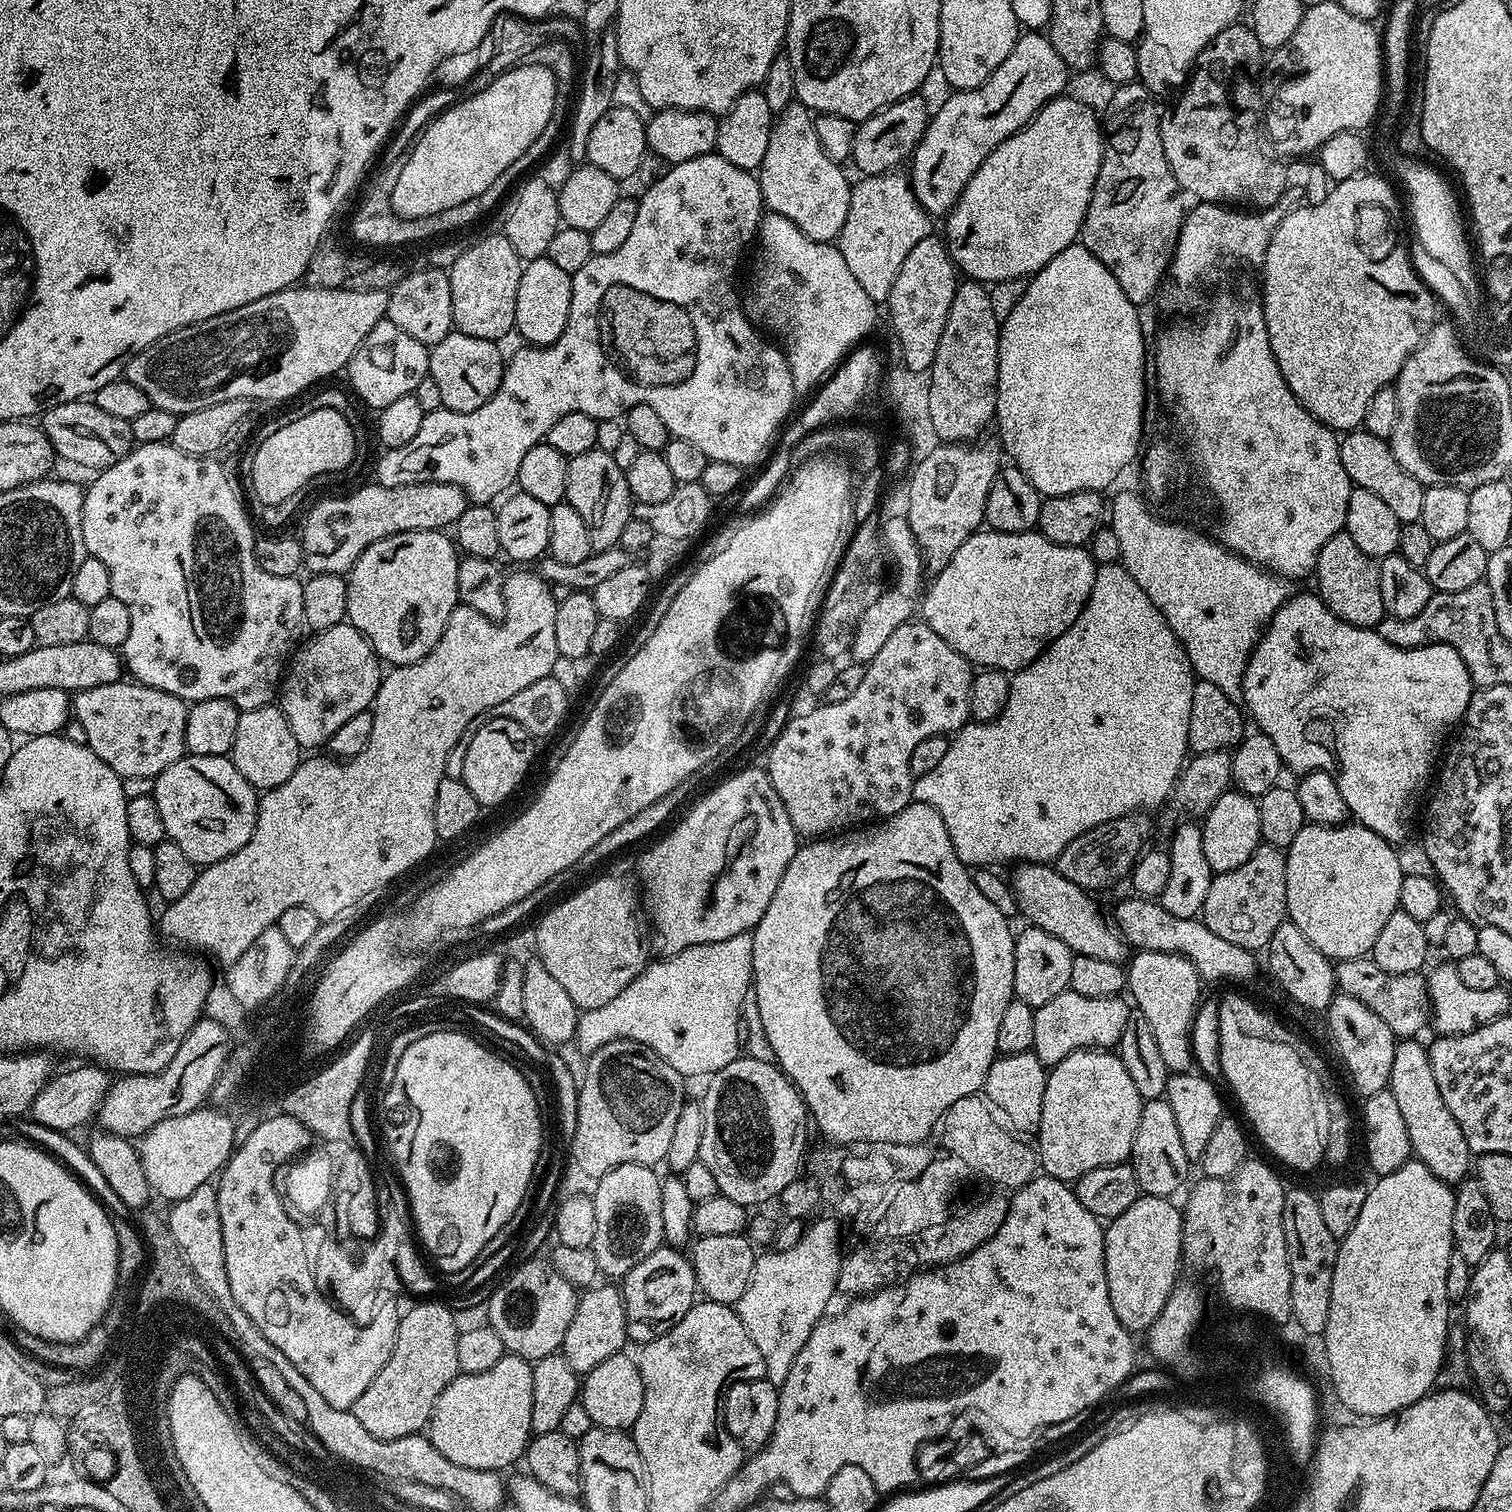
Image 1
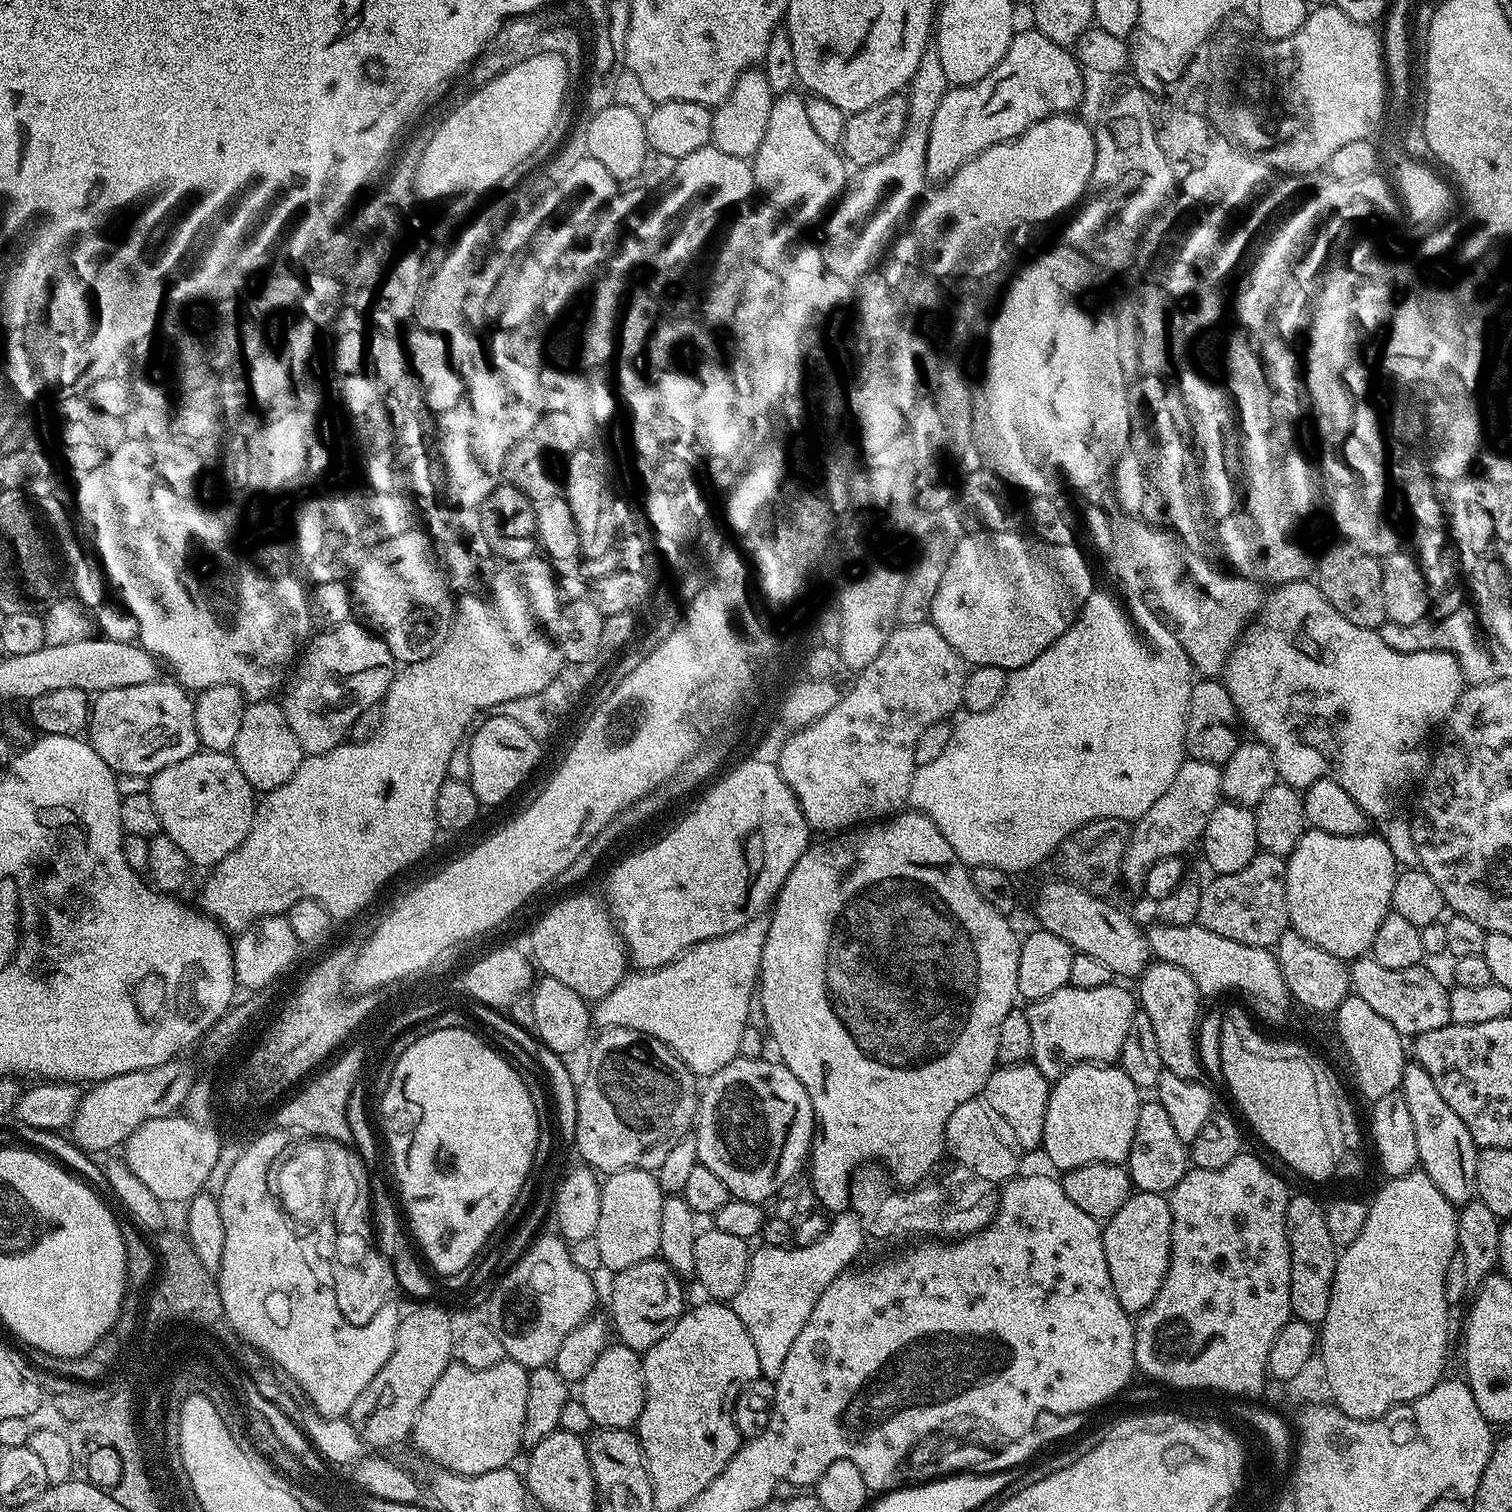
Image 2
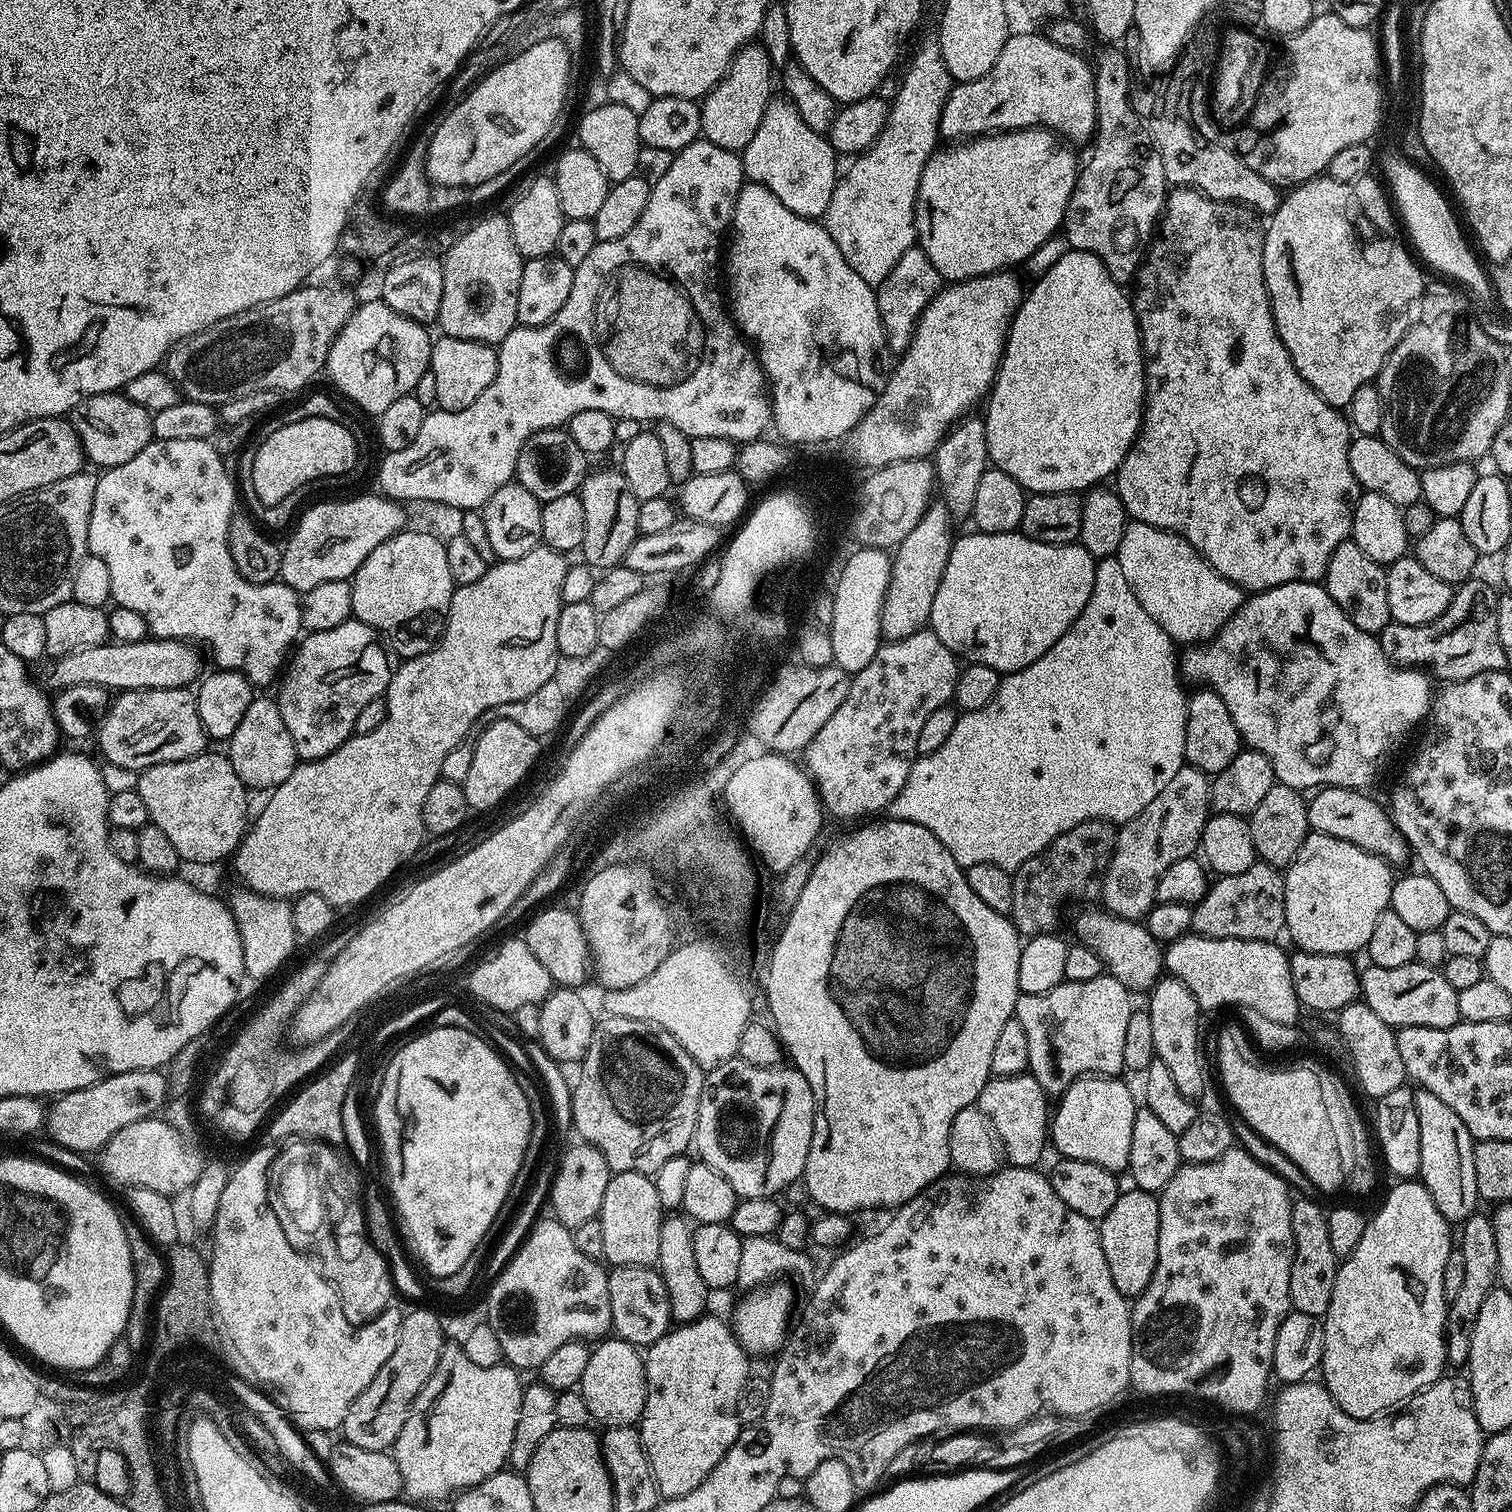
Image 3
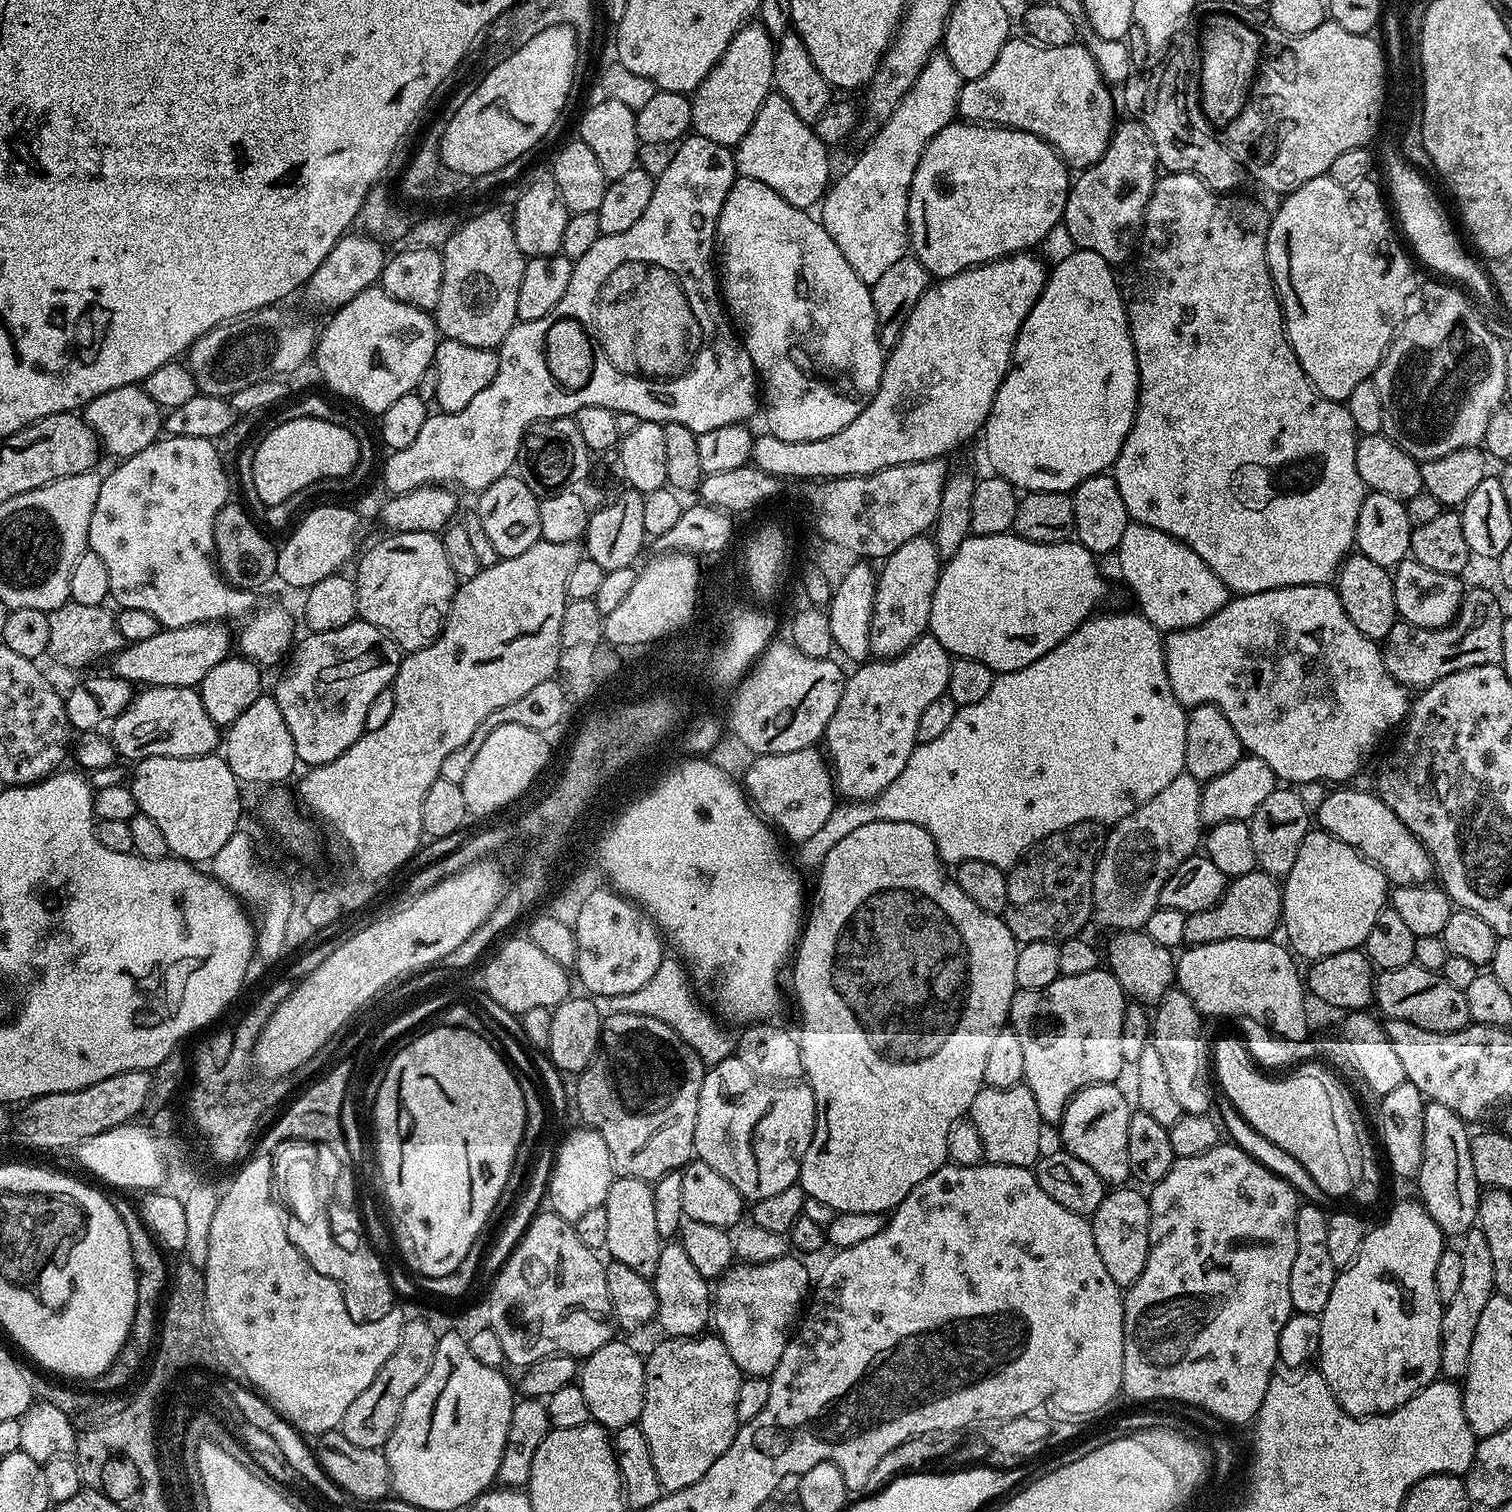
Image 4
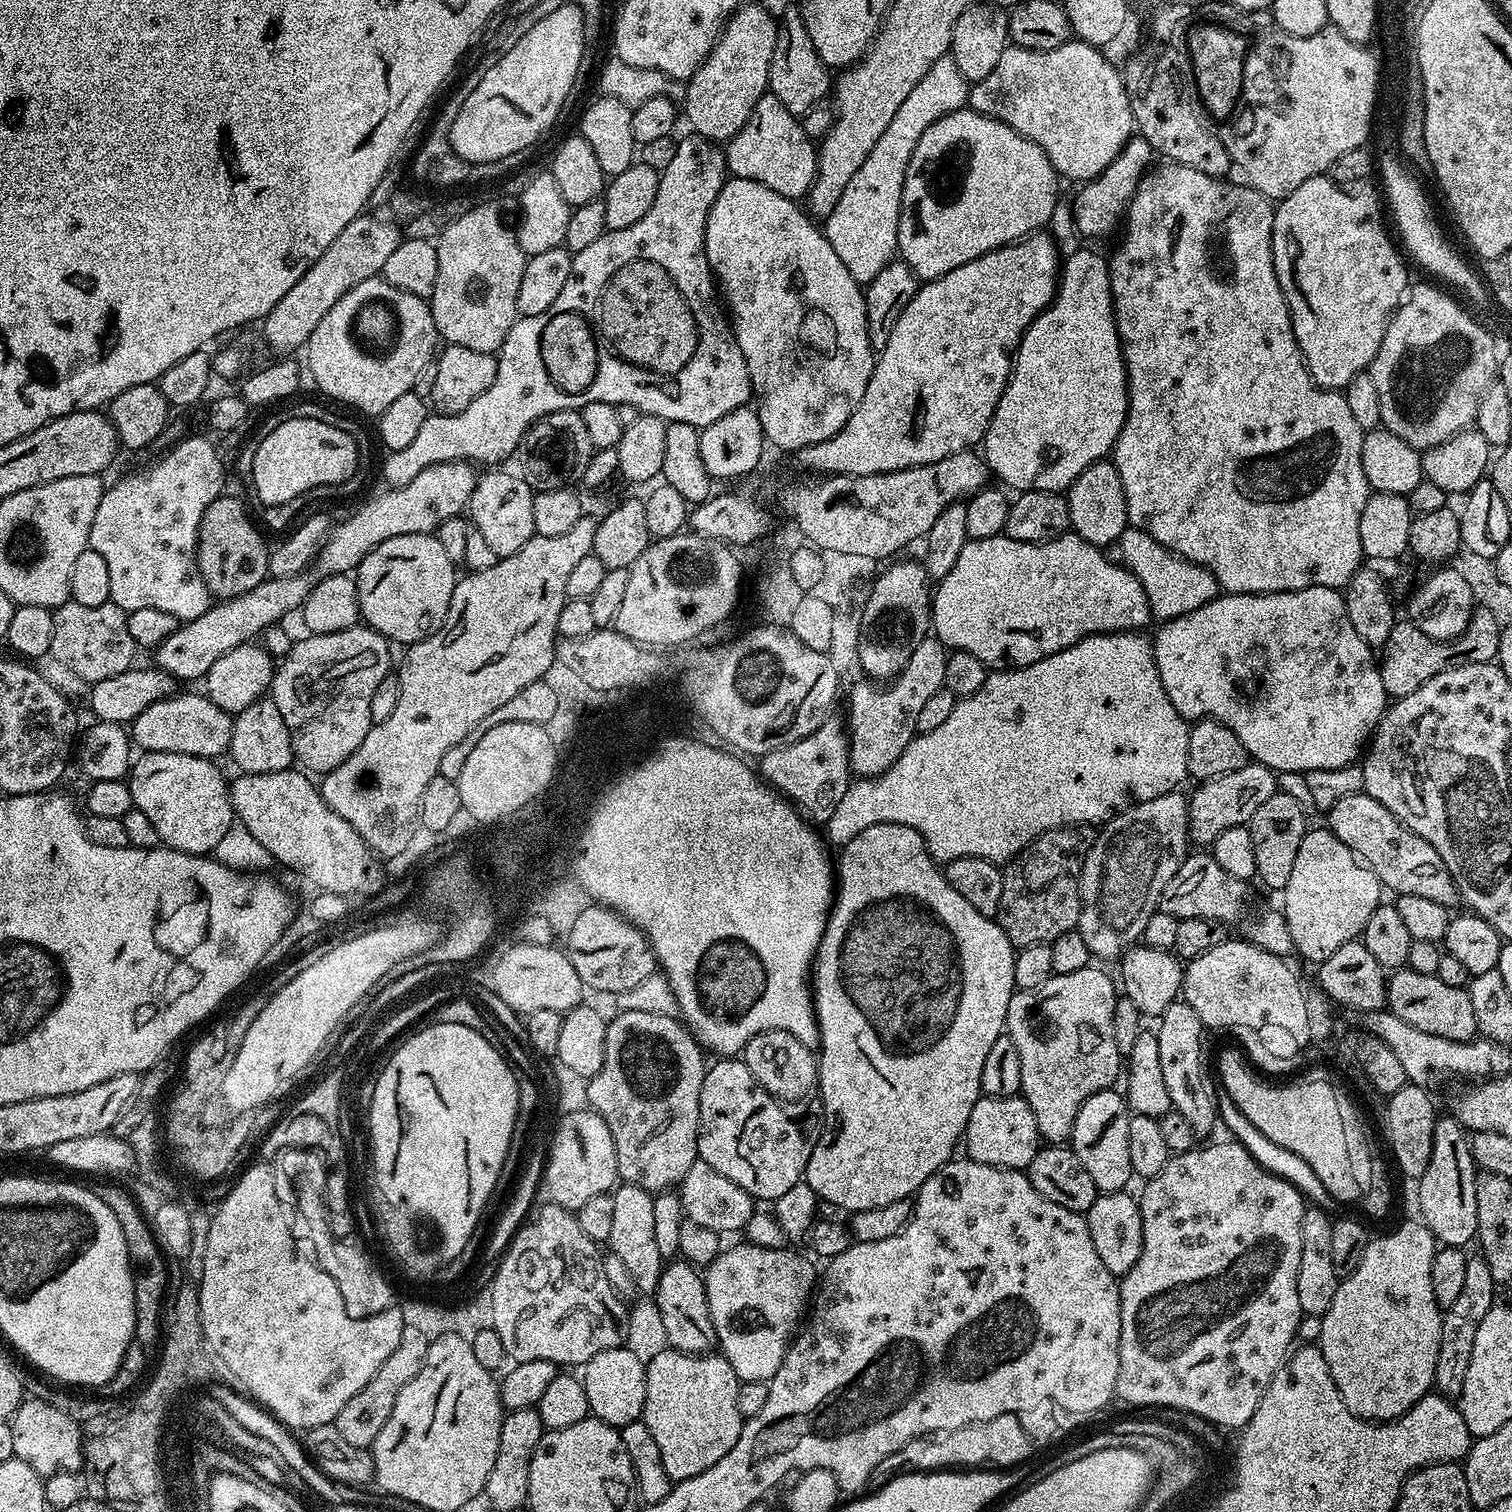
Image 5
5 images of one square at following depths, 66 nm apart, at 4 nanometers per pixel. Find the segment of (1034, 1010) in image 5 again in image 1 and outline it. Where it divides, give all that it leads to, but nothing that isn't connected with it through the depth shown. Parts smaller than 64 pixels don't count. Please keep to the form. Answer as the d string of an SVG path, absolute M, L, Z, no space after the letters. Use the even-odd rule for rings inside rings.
M1071 990L1050 998L1046 1006L1036 1009L1032 1051L1043 1064L1051 1066L1081 1050L1108 1050L1119 1045L1130 1011L1122 1001L1120 996L1086 998L1086 994Z

